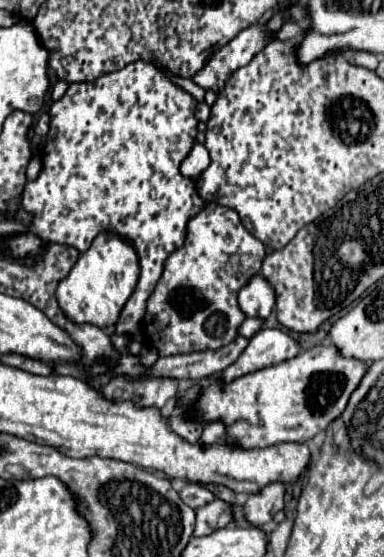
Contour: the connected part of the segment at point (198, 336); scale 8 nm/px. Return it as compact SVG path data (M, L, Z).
M207 203L187 223L183 247L163 263L163 277L147 299L143 339L151 339L159 355L209 351L231 343L245 321L237 293L253 273L259 273L263 259L265 245L247 233L239 215L223 205Z

